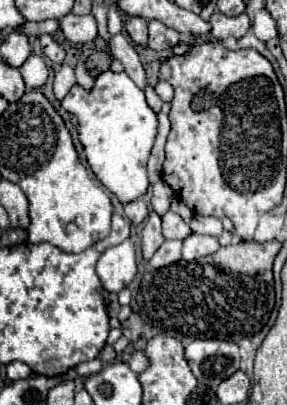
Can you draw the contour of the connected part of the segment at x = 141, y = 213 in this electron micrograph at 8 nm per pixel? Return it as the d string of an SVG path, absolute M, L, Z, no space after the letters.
M142 200L128 202L124 206L124 212L126 212L126 216L128 216L132 224L139 225L148 216L148 207Z

